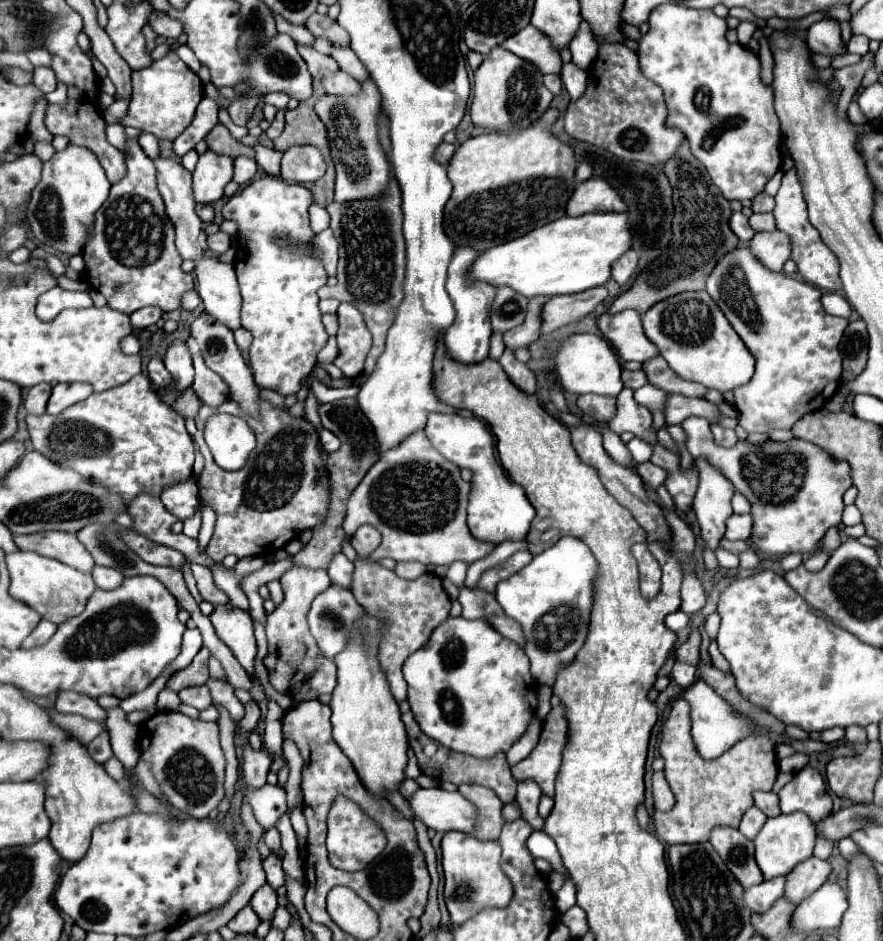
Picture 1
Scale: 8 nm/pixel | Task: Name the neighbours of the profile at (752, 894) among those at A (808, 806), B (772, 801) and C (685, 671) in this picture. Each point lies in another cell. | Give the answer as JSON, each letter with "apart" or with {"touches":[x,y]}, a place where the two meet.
{"A":"apart","B":"apart","C":"apart"}

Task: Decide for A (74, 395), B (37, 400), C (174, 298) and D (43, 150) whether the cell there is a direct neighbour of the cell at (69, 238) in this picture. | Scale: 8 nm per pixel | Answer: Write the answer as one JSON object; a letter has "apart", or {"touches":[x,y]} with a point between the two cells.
{"A":"apart","B":"apart","C":{"touches":[94,218]},"D":{"touches":[50,158]}}

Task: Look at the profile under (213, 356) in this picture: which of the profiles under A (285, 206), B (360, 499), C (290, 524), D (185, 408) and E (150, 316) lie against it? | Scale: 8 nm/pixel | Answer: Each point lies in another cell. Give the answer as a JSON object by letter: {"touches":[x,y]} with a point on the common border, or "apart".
{"A":{"touches":[251,370]},"B":"apart","C":{"touches":[242,408]},"D":"apart","E":"apart"}

